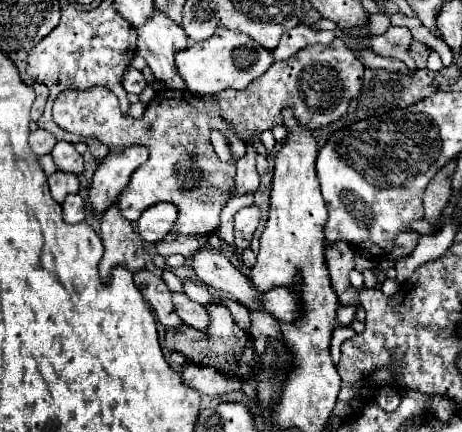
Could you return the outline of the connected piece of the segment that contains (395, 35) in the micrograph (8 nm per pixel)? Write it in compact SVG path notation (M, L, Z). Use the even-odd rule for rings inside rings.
M390 27L384 35L370 37L370 47L384 57L396 57L408 65L408 69L416 69L416 63L408 55L408 47L412 43L412 33L406 27Z

